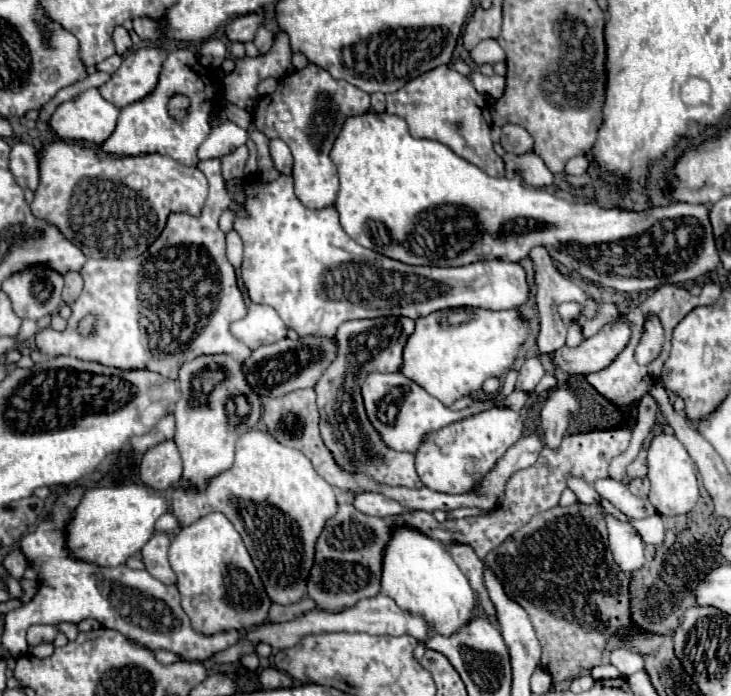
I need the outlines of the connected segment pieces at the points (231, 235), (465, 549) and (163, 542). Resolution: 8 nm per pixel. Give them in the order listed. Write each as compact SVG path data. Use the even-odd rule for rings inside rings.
M235 230L227 232L225 234L225 242L227 242L227 258L229 262L239 268L241 266L241 260L243 260L243 242L239 238L239 234Z
M453 544L449 548L449 554L451 558L455 560L455 564L459 566L459 570L467 576L471 588L475 590L481 606L483 606L483 612L485 616L495 616L495 606L487 594L487 588L485 588L485 582L483 582L483 562L477 558L477 554L469 548L469 546L463 546L463 544Z
M155 532L151 536L151 540L147 542L147 546L143 546L141 556L145 562L145 568L151 576L155 576L157 580L165 582L165 584L173 584L175 572L171 570L171 564L167 560L167 550L169 550L169 538L165 532Z

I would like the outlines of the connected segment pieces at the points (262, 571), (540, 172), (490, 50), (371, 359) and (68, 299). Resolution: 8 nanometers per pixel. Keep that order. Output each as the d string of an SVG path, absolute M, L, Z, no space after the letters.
M249 430L237 440L233 468L211 480L207 490L193 492L187 484L177 484L173 492L173 514L181 526L189 526L209 512L227 514L253 558L267 596L277 604L295 604L307 594L307 578L315 558L315 542L323 532L325 522L335 516L335 510L337 500L333 494L333 486L329 486L323 478L319 478L319 474L315 474L309 458L295 448L279 444L265 430Z
M529 152L525 156L513 156L513 154L505 154L505 170L507 170L507 178L513 178L515 170L521 172L523 180L531 186L543 188L549 186L553 182L553 174L549 172L549 168L545 166L545 162L535 154Z
M483 40L471 50L471 58L477 64L495 64L495 62L505 62L503 48L497 44L497 40Z
M387 318L381 324L383 338L389 342L369 342L369 320L349 320L343 322L335 334L337 338L337 358L325 370L321 380L315 386L317 406L319 406L319 428L321 438L335 458L341 470L349 474L367 474L379 484L387 486L405 486L405 488L421 488L423 482L417 476L413 454L411 452L395 452L379 438L379 432L371 426L363 398L361 384L371 372L399 372L403 366L403 346L407 338L415 330L415 320L411 318Z
M67 272L65 274L65 288L63 288L63 302L71 304L83 290L83 280L79 272Z

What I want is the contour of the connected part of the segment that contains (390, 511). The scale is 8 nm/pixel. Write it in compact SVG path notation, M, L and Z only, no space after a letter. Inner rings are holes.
M379 492L355 494L353 506L357 510L361 510L363 514L369 514L369 516L395 516L395 514L405 512L405 508L399 502L395 502L393 498L387 498Z

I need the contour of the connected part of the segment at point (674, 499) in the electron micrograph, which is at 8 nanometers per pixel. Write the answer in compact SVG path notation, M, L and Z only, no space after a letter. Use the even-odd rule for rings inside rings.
M659 434L651 440L649 446L649 474L647 478L651 480L651 492L649 500L657 508L657 512L665 516L677 516L677 514L687 514L693 510L699 498L699 484L697 484L697 472L695 472L695 462L687 454L685 446L677 440L675 434Z

